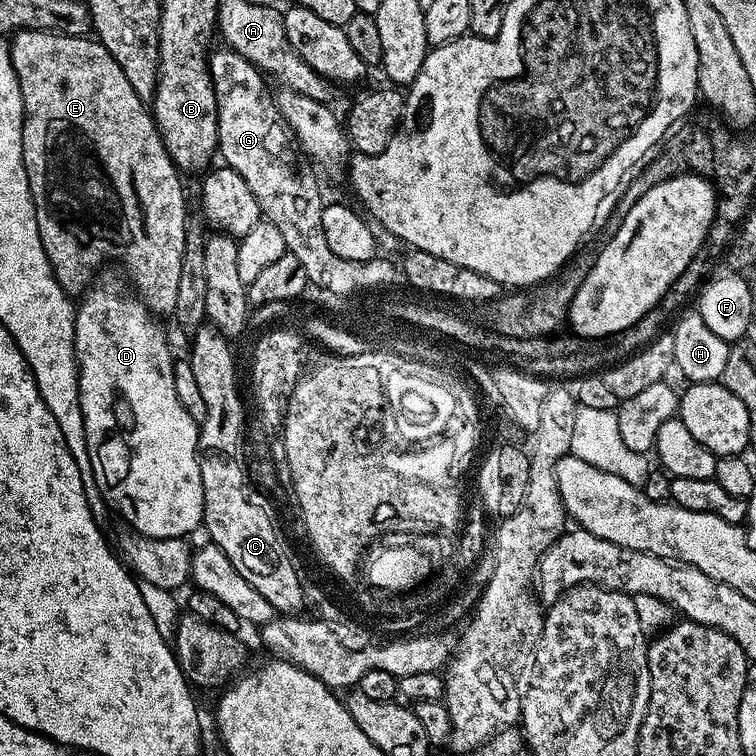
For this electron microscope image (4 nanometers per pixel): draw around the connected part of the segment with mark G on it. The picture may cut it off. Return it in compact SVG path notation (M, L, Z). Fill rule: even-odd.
M220 46L220 49L213 51L208 57L208 69L212 71L212 85L214 86L214 94L216 95L216 113L218 114L218 142L220 147L218 149L218 156L227 167L233 168L238 174L242 174L242 178L246 178L246 186L250 186L250 190L254 190L254 198L258 198L258 206L260 207L260 214L263 219L274 222L274 226L278 226L278 231L282 233L282 238L286 242L288 247L287 252L294 254L294 258L298 258L298 262L302 262L302 270L306 270L306 278L309 285L315 286L322 291L330 291L331 294L340 295L343 297L355 297L357 294L368 294L373 290L384 290L387 284L392 284L398 280L398 268L391 264L388 260L380 260L381 258L373 258L367 260L365 264L362 262L346 262L346 258L338 258L338 254L334 254L334 250L330 250L330 245L326 243L326 234L322 234L322 210L326 203L325 197L320 197L320 184L316 181L316 176L311 172L313 169L309 167L303 159L296 160L298 157L297 149L294 147L293 141L290 139L290 129L287 124L284 123L283 116L280 115L280 111L276 109L274 103L273 93L268 93L268 88L265 77L262 75L259 68L256 68L246 58L242 58L242 54L235 52L233 48L227 46Z

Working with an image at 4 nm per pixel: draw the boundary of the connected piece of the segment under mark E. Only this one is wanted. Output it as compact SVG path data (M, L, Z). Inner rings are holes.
M24 29L11 37L12 65L18 74L20 89L24 95L24 125L22 126L22 158L26 166L26 174L32 191L32 201L36 207L38 218L38 234L42 238L42 246L46 250L46 258L50 258L50 266L62 286L62 290L69 296L76 298L93 283L96 268L103 266L107 260L120 260L128 271L127 279L132 279L131 287L135 295L144 301L144 305L154 314L160 312L175 313L174 301L178 298L178 281L182 275L182 254L186 246L186 234L190 217L188 217L188 204L184 201L184 184L181 173L160 137L156 128L156 121L149 105L134 94L134 86L122 74L122 66L114 62L110 50L95 38L88 36L65 36L63 32L39 32L38 30Z

